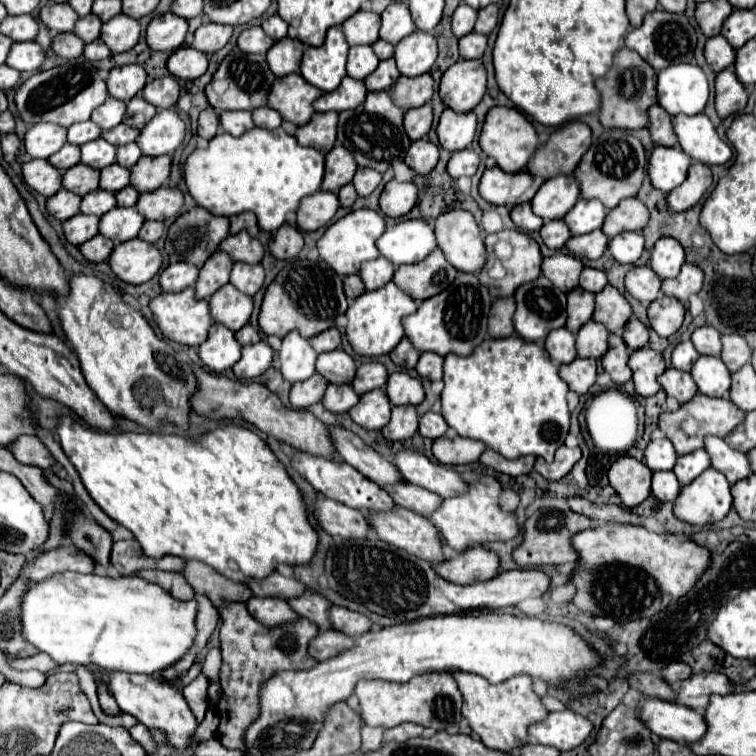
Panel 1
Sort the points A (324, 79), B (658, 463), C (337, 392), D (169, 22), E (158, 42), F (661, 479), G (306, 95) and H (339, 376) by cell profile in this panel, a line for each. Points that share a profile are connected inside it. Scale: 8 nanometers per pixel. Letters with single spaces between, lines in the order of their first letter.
A
B
C
D E
F
G
H

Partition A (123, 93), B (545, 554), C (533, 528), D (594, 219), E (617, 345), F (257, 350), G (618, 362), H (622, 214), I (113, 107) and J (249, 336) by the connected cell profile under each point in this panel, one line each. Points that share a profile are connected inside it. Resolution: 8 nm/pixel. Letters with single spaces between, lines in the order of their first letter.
A
B C
D
E G
F
H
I
J

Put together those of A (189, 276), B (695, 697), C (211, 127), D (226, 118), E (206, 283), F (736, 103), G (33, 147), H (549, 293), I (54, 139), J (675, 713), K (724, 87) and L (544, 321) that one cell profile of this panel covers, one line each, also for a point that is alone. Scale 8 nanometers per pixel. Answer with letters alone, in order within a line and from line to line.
A
B
C
D
E
F K
G I
H L
J

